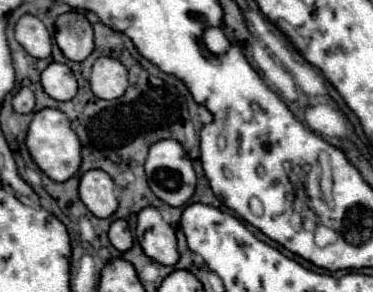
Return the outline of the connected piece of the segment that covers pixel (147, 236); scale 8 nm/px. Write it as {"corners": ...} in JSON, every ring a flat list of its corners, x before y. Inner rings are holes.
{"corners":[[148,206,138,214,136,238,146,256,150,256,152,260,166,266,174,266,178,262,180,256,176,246,176,234,154,206]]}

